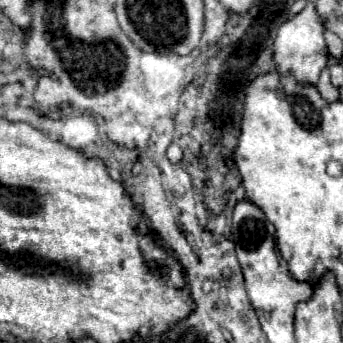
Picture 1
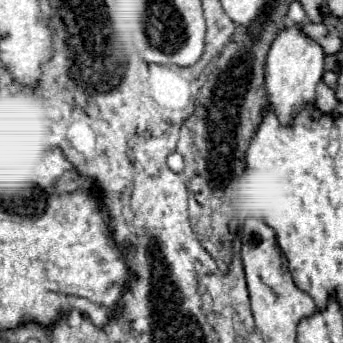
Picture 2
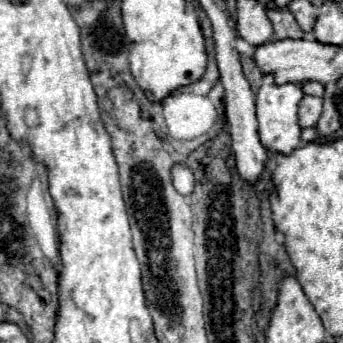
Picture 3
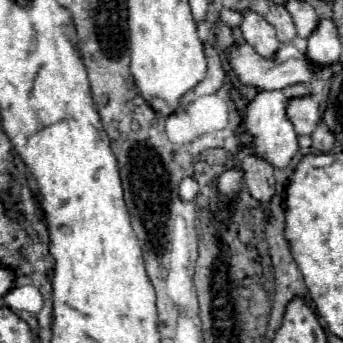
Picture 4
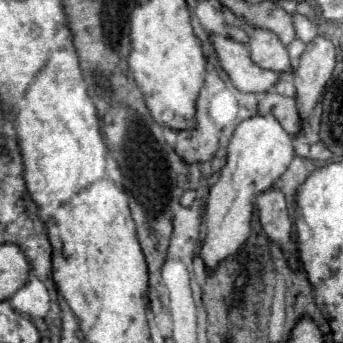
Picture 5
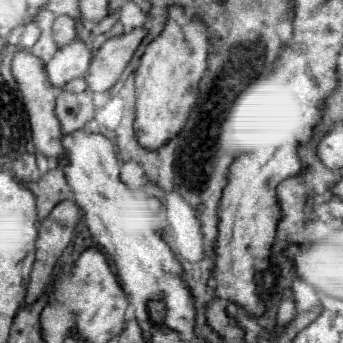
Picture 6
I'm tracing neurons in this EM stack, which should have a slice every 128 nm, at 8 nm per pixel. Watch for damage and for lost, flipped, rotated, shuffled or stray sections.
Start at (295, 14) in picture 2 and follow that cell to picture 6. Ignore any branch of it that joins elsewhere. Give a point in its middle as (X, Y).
(31, 33)

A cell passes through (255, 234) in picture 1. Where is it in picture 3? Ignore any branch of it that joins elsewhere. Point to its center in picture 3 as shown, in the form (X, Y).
(293, 339)

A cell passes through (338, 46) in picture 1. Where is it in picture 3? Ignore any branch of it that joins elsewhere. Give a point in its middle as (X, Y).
(286, 26)

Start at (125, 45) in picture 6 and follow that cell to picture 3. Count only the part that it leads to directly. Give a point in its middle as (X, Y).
(291, 62)

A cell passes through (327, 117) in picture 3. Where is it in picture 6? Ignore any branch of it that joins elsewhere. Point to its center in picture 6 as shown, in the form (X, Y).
(24, 168)

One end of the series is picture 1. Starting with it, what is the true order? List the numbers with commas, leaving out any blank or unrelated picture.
1, 2, 3, 4, 5, 6

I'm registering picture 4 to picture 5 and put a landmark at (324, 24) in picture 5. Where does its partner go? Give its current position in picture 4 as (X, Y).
(324, 24)

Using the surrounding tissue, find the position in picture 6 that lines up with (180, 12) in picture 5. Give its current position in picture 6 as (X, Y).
(162, 12)

